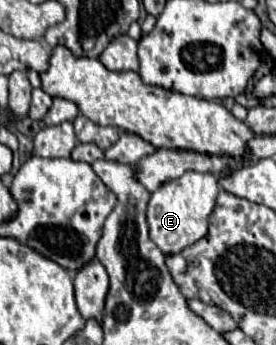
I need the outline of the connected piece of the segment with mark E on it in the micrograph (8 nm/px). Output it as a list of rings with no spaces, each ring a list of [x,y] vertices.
[[[186,171],[182,177],[164,183],[152,193],[148,203],[150,239],[160,247],[162,253],[178,253],[186,245],[202,239],[206,235],[208,215],[214,209],[218,193],[218,179],[212,173]]]

